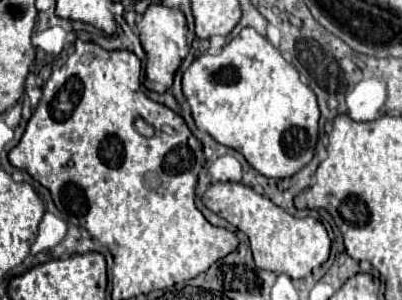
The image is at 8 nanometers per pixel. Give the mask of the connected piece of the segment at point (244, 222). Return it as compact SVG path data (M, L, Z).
M216 182L212 184L202 202L206 208L228 220L232 226L242 230L250 238L250 248L254 254L254 262L262 270L270 270L274 274L286 274L294 280L306 278L312 268L324 264L330 254L330 238L322 222L314 218L294 218L272 200L262 194L256 194L250 186L240 182Z

